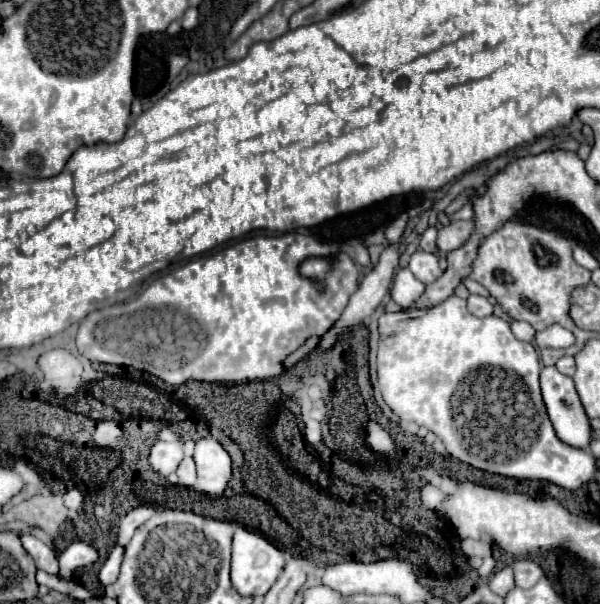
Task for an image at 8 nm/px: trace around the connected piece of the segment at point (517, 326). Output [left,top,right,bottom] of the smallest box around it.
[512,321,536,341]

